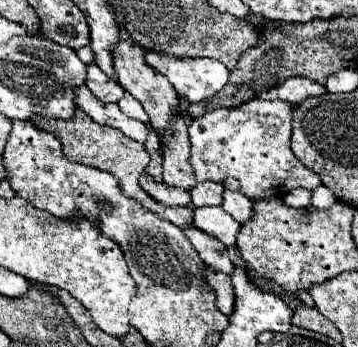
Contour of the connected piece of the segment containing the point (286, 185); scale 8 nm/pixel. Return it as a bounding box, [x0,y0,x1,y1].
[188,98,322,198]

